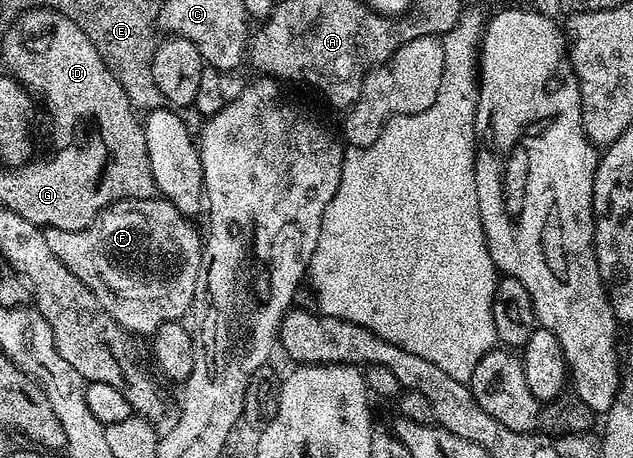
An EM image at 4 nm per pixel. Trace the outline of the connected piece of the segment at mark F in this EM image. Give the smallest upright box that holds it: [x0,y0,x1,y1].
[44,197,204,337]

